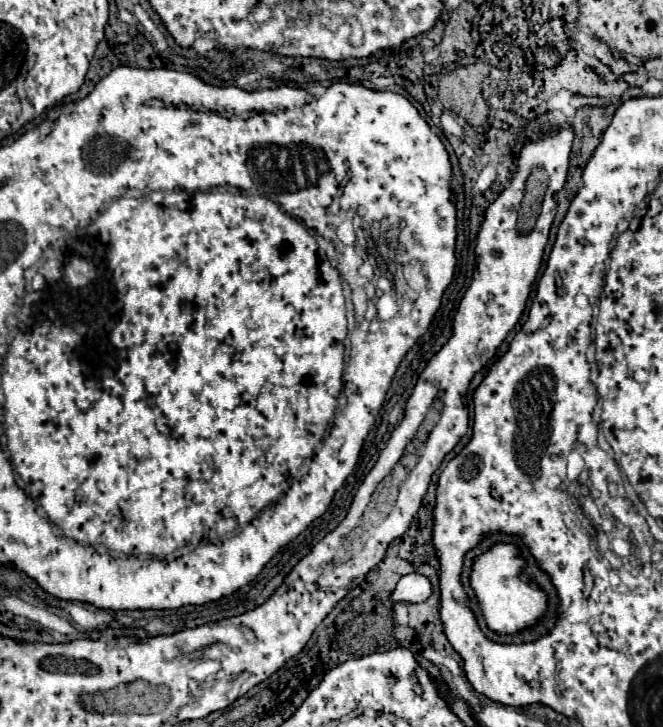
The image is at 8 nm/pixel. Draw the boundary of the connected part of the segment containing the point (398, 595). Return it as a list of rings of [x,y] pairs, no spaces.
[[[406,574],[398,580],[396,588],[390,594],[392,602],[408,602],[408,604],[416,604],[416,602],[424,602],[432,592],[430,582],[420,576],[420,574]]]

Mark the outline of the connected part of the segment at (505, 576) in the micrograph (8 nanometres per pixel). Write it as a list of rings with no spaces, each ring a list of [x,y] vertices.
[[[496,542],[474,558],[470,588],[476,594],[488,630],[496,634],[520,634],[546,618],[548,594],[534,580],[524,580],[520,576],[524,564],[526,560],[522,558],[518,544],[512,542]]]

